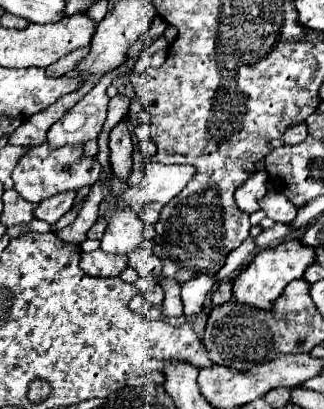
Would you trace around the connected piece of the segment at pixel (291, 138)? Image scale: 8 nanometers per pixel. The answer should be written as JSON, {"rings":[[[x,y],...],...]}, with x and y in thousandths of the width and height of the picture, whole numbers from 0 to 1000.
{"rings":[[[914,303],[907,313],[895,313],[889,323],[877,323],[877,333],[864,337],[877,352],[926,352],[938,337],[944,337],[951,318],[944,318],[944,303]]]}

